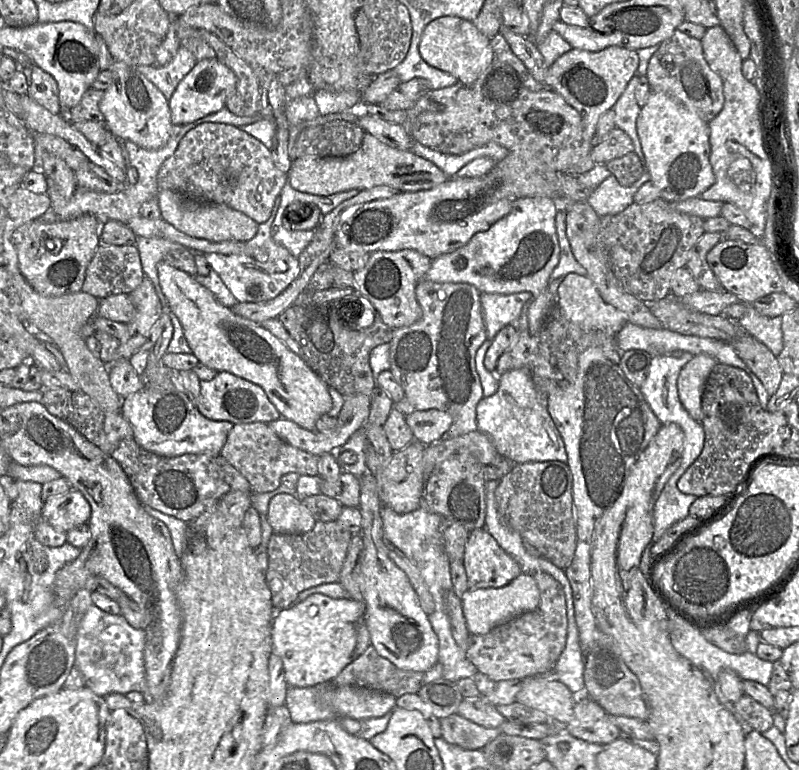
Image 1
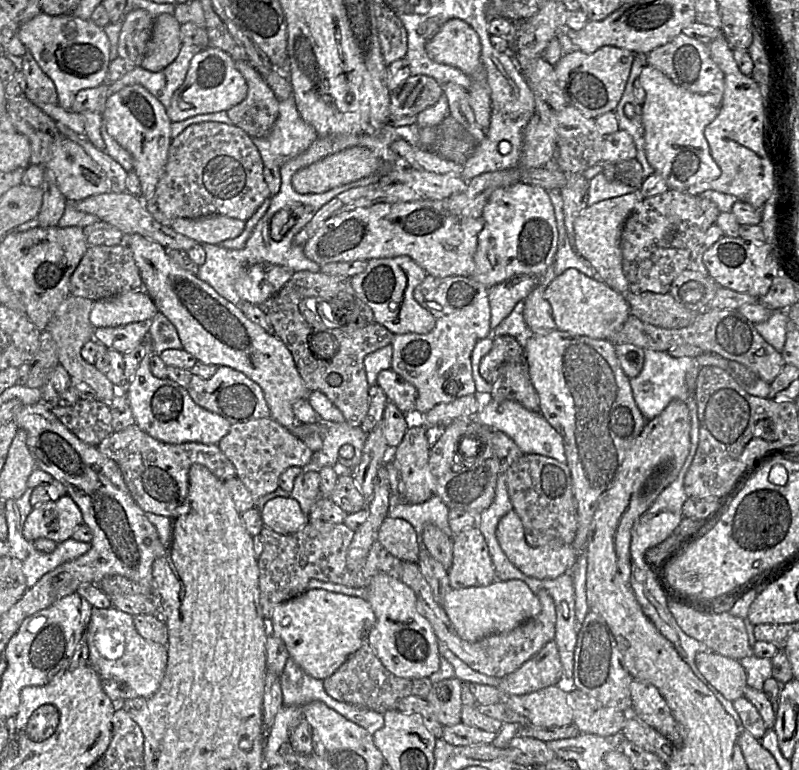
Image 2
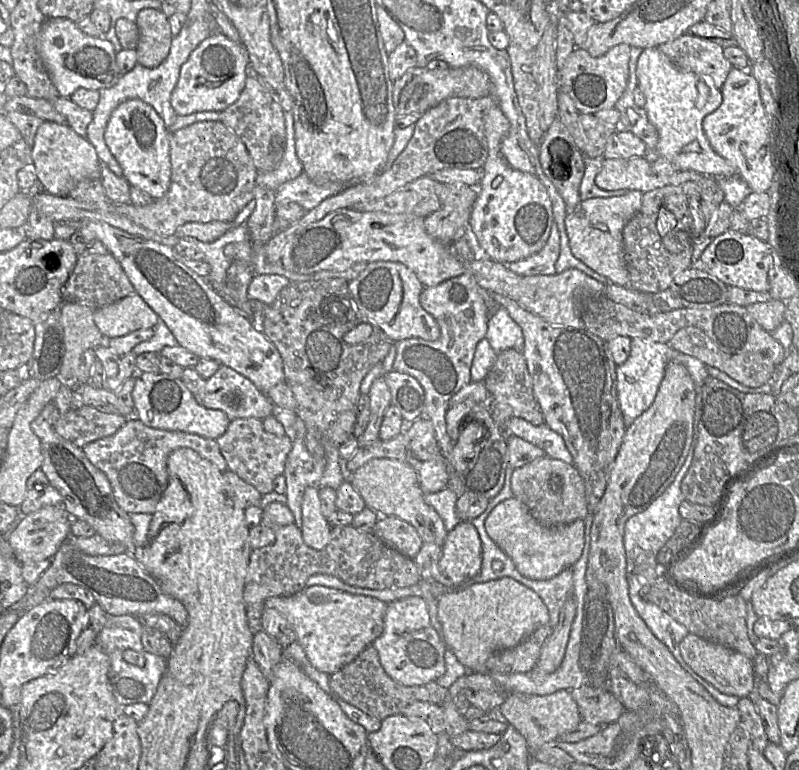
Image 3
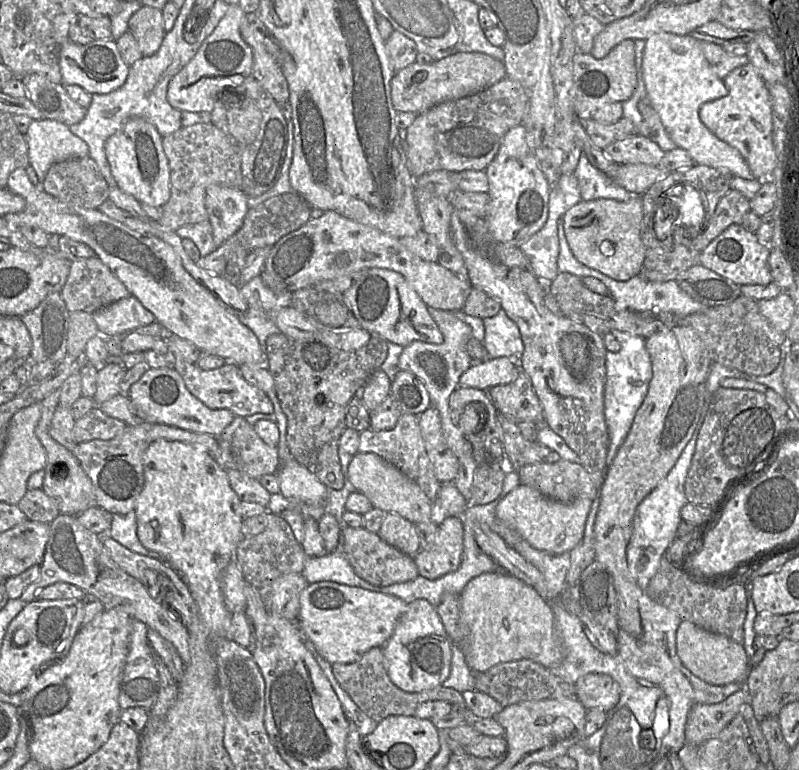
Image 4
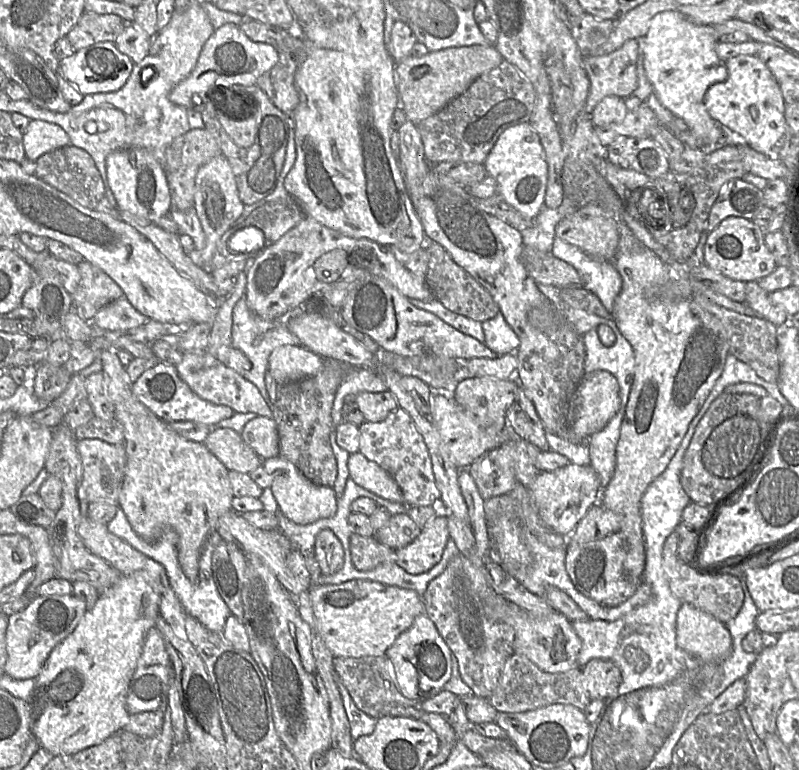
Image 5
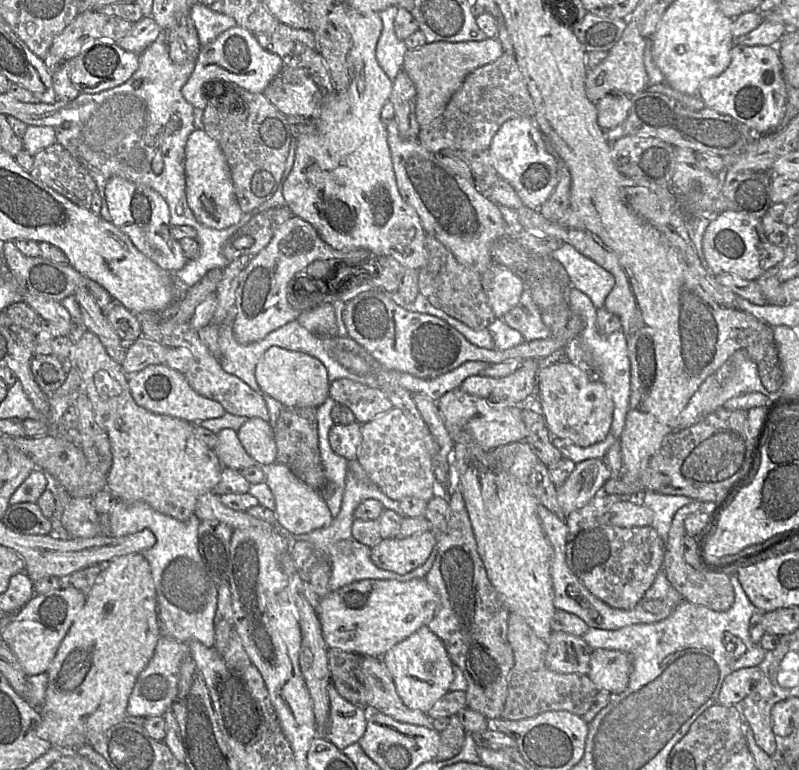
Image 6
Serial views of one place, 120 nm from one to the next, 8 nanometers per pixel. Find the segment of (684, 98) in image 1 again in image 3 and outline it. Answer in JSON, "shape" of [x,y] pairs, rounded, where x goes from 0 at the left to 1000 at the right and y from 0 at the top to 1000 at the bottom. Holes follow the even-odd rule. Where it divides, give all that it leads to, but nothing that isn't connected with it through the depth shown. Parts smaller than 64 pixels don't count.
{"shape":[[[855,44],[827,57],[824,64],[847,87],[887,100],[902,116],[917,84],[907,75],[905,61],[886,51]]]}

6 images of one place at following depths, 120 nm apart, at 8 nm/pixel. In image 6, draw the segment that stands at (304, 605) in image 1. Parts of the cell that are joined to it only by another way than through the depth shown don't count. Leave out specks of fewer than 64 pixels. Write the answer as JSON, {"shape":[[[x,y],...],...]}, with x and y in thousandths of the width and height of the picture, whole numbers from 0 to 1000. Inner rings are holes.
{"shape":[[[521,751],[511,755],[498,753],[472,753],[472,752],[456,752],[436,758],[421,768],[414,768],[407,775],[399,775],[399,806],[403,814],[406,831],[411,842],[422,842],[436,848],[444,848],[452,852],[478,853],[488,842],[497,835],[504,832],[524,816],[542,804],[549,791],[549,777],[544,768],[537,761],[532,751]]]}

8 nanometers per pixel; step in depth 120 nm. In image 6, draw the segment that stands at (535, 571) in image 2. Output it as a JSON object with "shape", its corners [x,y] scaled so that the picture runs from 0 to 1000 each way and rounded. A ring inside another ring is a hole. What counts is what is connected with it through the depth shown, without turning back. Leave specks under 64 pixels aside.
{"shape":[[[740,595],[721,603],[716,614],[707,626],[697,631],[697,649],[708,669],[736,655],[748,636],[755,636],[760,623],[765,621],[765,613],[755,595]]]}

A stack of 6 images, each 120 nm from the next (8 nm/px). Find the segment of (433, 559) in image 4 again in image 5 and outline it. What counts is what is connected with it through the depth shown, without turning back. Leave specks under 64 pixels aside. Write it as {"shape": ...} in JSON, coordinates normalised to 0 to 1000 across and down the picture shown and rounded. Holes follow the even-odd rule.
{"shape":[[[551,651],[548,669],[532,681],[523,697],[509,709],[494,714],[494,731],[516,747],[529,745],[541,739],[552,727],[563,700],[561,669],[564,668]]]}

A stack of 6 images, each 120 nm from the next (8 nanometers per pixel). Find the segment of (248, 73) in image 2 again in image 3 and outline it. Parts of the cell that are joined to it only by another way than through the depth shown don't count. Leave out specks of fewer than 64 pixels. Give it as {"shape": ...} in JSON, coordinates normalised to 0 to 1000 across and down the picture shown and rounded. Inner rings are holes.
{"shape":[[[310,96],[297,131],[275,148],[275,158],[292,170],[307,188],[322,225],[335,225],[348,217],[358,191],[355,144],[322,99]]]}

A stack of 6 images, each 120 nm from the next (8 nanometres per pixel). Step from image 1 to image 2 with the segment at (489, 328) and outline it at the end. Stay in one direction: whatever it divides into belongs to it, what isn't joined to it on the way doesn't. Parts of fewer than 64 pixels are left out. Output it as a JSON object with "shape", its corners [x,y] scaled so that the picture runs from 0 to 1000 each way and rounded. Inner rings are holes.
{"shape":[[[625,368],[625,369],[621,369],[611,374],[611,390],[612,390],[612,396],[613,396],[615,435],[616,435],[616,427],[622,425],[626,421],[626,418],[640,406],[643,397],[650,391],[656,391],[658,386],[660,386],[660,381],[653,379],[651,377],[645,377],[645,370]]]}

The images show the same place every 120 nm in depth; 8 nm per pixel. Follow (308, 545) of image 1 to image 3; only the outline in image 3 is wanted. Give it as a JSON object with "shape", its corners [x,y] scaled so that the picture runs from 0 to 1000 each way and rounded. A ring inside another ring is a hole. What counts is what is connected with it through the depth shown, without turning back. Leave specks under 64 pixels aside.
{"shape":[[[328,673],[327,679],[343,691],[344,704],[317,713],[313,719],[304,778],[310,813],[317,823],[328,818],[328,797],[335,777],[375,769],[393,745],[419,748],[433,758],[469,766],[507,764],[527,753],[517,726],[486,710],[468,692],[448,688],[441,682],[416,683],[412,705],[403,714],[394,714],[382,706],[378,688],[369,681],[350,683],[333,673]]]}

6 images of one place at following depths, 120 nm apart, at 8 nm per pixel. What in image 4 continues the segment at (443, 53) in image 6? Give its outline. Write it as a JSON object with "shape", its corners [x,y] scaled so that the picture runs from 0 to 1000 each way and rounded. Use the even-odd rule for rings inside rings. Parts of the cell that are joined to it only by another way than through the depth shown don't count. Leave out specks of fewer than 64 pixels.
{"shape":[[[573,68],[538,83],[519,79],[494,94],[489,104],[491,135],[498,145],[523,149],[549,134],[602,119],[632,100],[635,92],[631,81],[602,68]]]}

